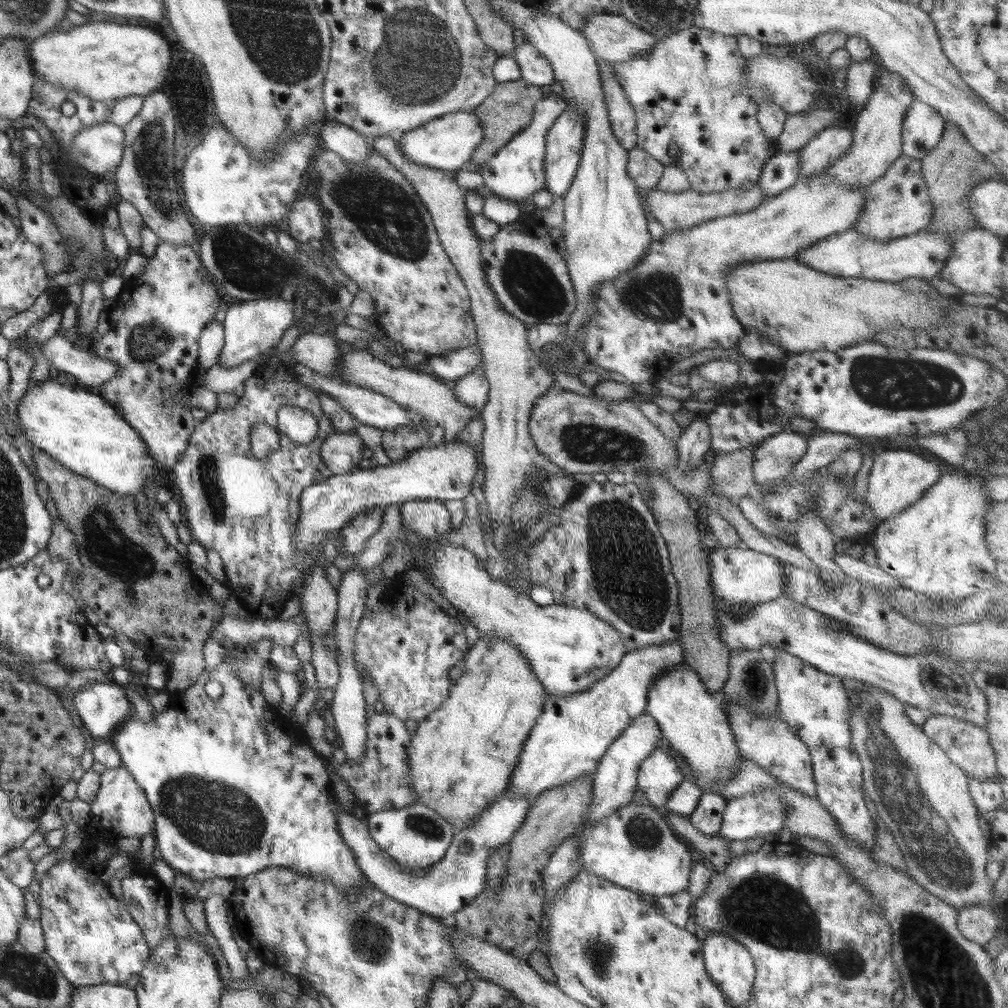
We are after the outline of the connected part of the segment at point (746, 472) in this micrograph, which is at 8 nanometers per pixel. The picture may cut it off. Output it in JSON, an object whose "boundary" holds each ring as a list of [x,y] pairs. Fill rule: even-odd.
{"boundary":[[[757,444],[732,452],[718,453],[711,458],[710,491],[724,495],[733,503],[750,493],[754,480],[752,456]]]}

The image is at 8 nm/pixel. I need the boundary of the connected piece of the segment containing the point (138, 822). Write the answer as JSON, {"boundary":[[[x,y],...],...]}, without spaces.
{"boundary":[[[124,766],[106,769],[101,775],[101,784],[96,799],[90,804],[91,817],[89,824],[92,832],[88,840],[107,840],[109,844],[124,837],[142,837],[154,833],[153,813],[145,791],[134,781]]]}

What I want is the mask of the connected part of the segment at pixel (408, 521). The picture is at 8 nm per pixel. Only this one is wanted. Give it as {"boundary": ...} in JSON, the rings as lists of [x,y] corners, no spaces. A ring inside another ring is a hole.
{"boundary":[[[416,499],[399,506],[401,526],[412,528],[412,532],[418,532],[422,538],[444,538],[451,528],[451,514],[440,500]]]}

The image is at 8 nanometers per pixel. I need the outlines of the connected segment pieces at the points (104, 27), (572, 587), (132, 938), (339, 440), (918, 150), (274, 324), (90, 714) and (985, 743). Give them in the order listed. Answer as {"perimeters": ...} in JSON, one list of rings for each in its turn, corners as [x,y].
{"perimeters":[[[[94,22],[86,26],[74,26],[66,31],[43,35],[38,39],[29,40],[28,58],[32,60],[32,68],[38,79],[56,84],[68,92],[78,92],[79,96],[92,101],[113,101],[128,96],[146,98],[158,90],[168,75],[172,52],[166,40],[146,26],[130,26],[130,24],[114,24],[114,22]]],[[[608,480],[603,484],[592,481],[586,484],[586,486],[580,487],[576,494],[562,507],[560,522],[558,516],[558,525],[550,526],[540,542],[529,546],[528,556],[528,569],[530,569],[533,585],[544,586],[544,588],[550,589],[550,592],[553,594],[554,603],[556,604],[563,604],[564,606],[570,606],[572,604],[576,608],[588,609],[588,611],[596,614],[602,620],[608,621],[616,631],[622,633],[624,643],[626,643],[626,652],[648,645],[668,643],[668,641],[672,641],[672,639],[680,636],[681,614],[679,588],[676,578],[672,574],[670,553],[668,552],[664,537],[660,534],[654,514],[650,511],[650,507],[648,507],[646,501],[642,499],[642,491],[631,481],[626,481],[624,484],[616,484]]],[[[75,860],[54,864],[40,880],[41,928],[44,933],[45,952],[48,953],[62,976],[76,986],[125,984],[132,974],[139,974],[151,950],[144,933],[126,910],[125,903],[115,899],[101,878],[103,870],[78,867]]],[[[342,432],[341,434],[329,435],[321,445],[320,456],[326,463],[326,467],[333,475],[343,475],[359,468],[359,462],[367,455],[367,449],[362,438],[354,432]]],[[[915,100],[902,122],[901,154],[923,159],[941,141],[945,126],[938,111]]],[[[282,299],[241,301],[230,308],[226,308],[226,320],[222,322],[224,332],[224,345],[219,354],[220,366],[224,370],[230,370],[243,364],[244,362],[258,357],[268,349],[276,347],[284,335],[293,324],[293,304]]],[[[90,681],[74,693],[81,724],[93,738],[110,737],[134,713],[126,691],[116,682]]],[[[945,714],[929,715],[921,727],[926,736],[934,741],[948,755],[948,758],[963,769],[968,776],[980,781],[996,779],[996,758],[986,728]]]]}

